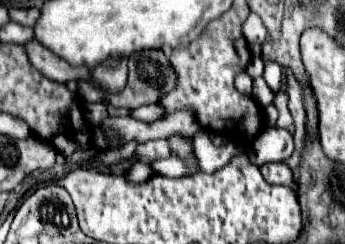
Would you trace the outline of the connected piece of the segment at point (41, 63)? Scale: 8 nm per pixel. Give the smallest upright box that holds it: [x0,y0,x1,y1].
[26,39,90,83]

